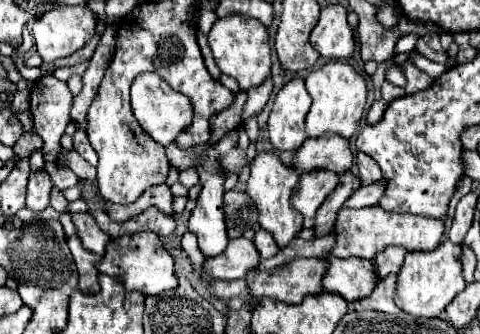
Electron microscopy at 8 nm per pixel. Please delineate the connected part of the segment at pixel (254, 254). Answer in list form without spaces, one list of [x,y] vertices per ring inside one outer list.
[[[236,238],[230,240],[226,250],[218,256],[204,258],[202,270],[214,280],[238,280],[244,278],[250,268],[260,264],[258,250],[254,248],[252,240]]]

